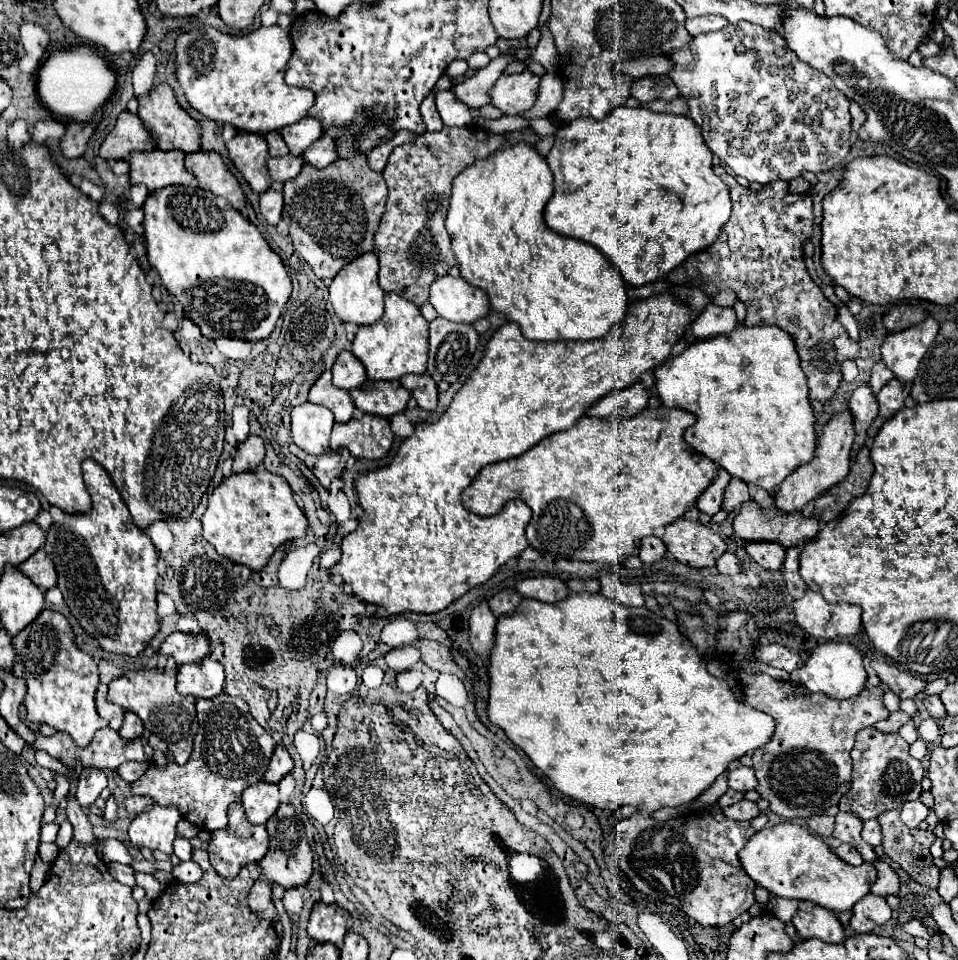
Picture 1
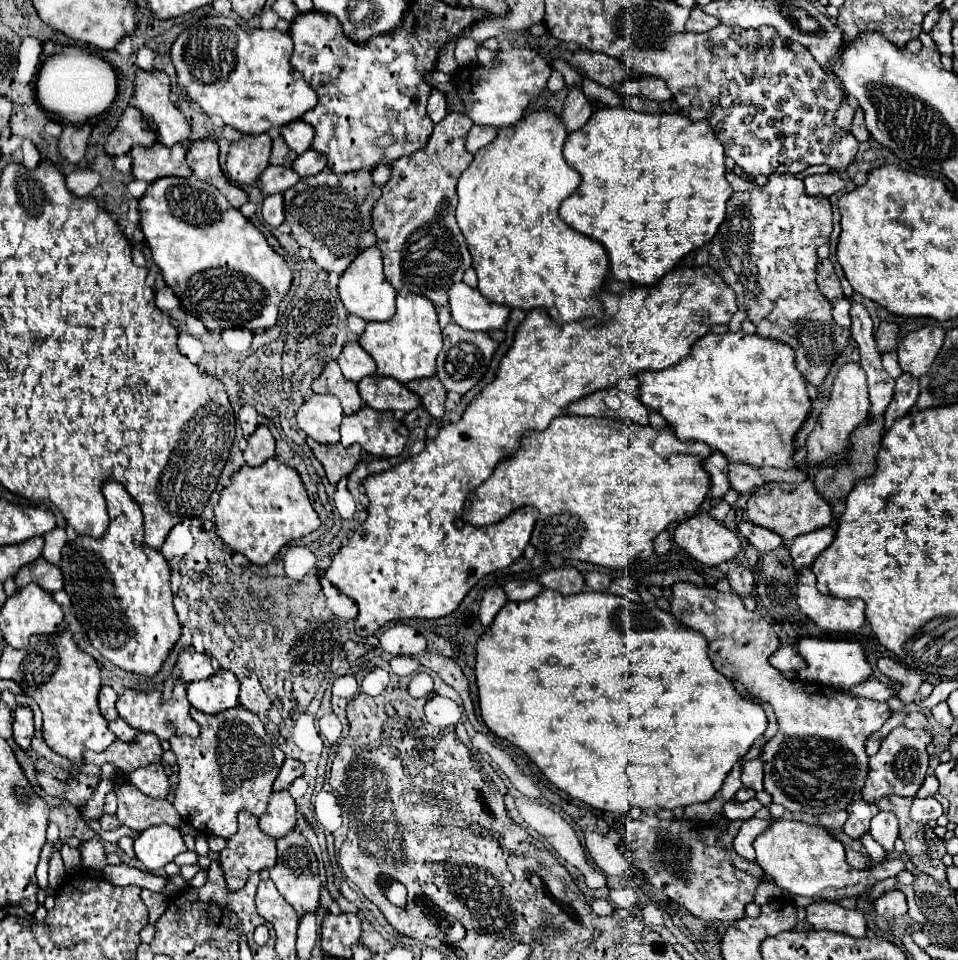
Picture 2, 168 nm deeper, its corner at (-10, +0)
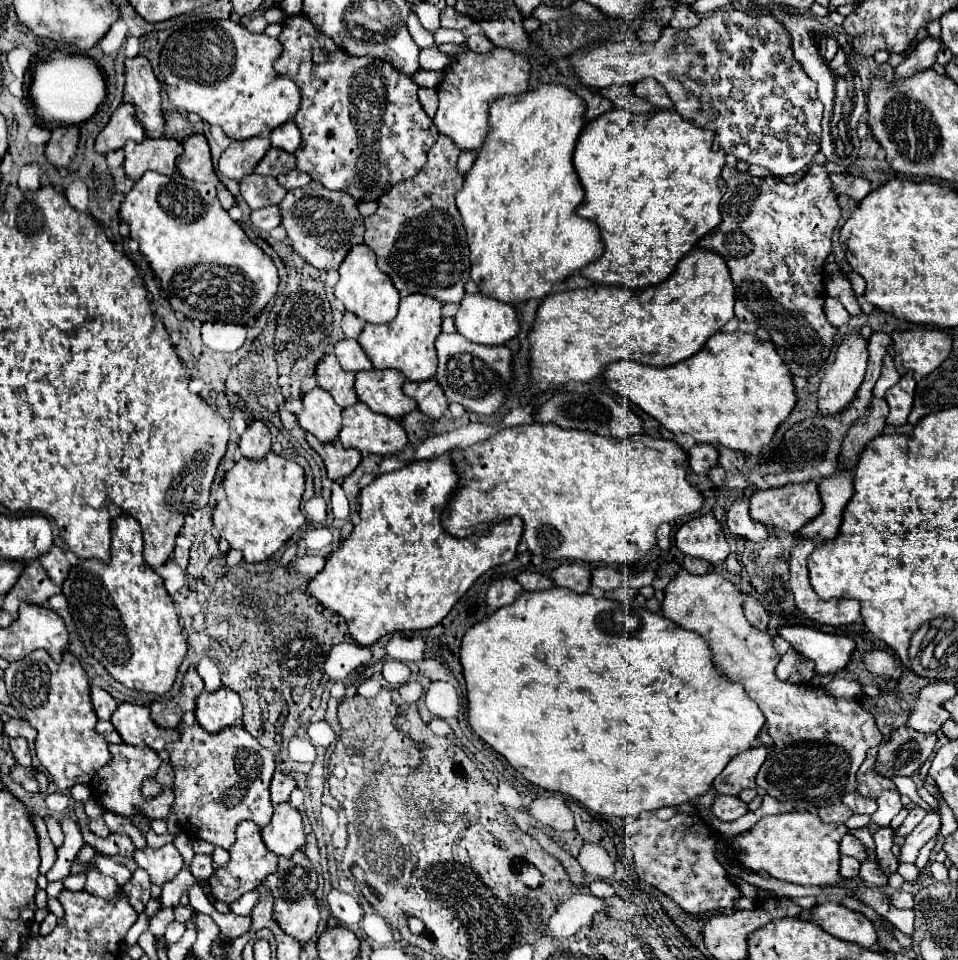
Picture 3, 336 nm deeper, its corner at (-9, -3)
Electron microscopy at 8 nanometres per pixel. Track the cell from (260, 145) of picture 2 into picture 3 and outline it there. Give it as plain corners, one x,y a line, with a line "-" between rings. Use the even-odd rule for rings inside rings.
267,136
247,138
239,142
231,142
229,148
219,158
219,170
233,180
243,180
245,176
253,174
255,166
261,162
265,152
271,148

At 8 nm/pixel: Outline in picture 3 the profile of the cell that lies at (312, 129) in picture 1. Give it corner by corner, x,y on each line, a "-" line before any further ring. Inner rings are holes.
293,122
281,124
277,130
271,132
271,144
285,152
295,152
301,144
301,132

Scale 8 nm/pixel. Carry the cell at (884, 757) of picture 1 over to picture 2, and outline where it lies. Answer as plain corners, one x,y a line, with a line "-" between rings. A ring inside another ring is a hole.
896,727
890,731
882,745
880,751
870,757
870,773
866,779
866,785
862,789
862,795
866,801
874,803
878,797
888,797
888,795
900,795
900,797
914,797
918,789
922,787
926,769
928,769
928,751
926,747
932,743
934,735
928,729
906,729

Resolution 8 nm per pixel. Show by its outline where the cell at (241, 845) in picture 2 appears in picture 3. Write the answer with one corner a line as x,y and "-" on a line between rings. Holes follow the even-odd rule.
245,820
237,826
237,840
229,848
231,860
225,866
215,868
215,872
209,878
215,900
231,904
233,900
241,898
245,892
255,890
269,874
273,874
277,870
277,856
265,848
259,832
261,832
261,828
249,820

